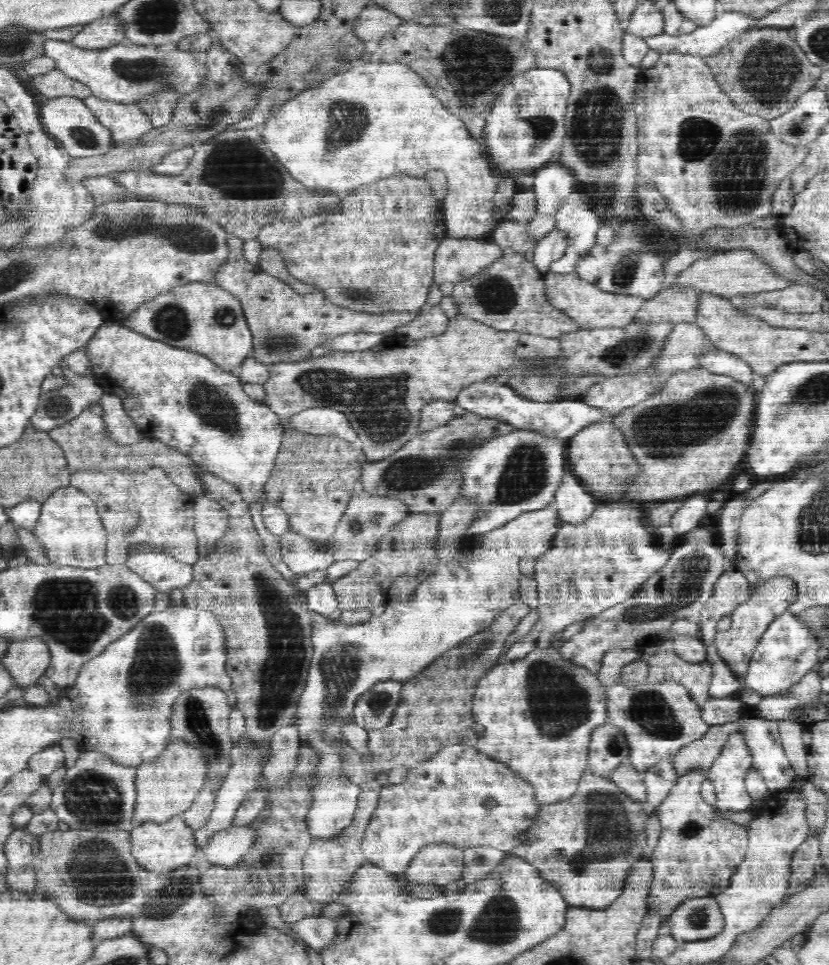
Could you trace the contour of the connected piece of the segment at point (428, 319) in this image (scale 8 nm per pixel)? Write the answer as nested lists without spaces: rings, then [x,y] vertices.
[[[432,307],[429,311],[423,310],[422,315],[414,322],[399,327],[393,333],[404,335],[411,340],[436,337],[446,332],[449,318],[440,307]]]

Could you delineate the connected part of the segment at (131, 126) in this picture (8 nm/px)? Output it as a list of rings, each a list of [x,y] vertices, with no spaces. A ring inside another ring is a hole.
[[[90,95],[85,98],[85,103],[102,124],[111,128],[115,144],[120,140],[138,138],[153,126],[145,108],[136,101],[123,102]]]

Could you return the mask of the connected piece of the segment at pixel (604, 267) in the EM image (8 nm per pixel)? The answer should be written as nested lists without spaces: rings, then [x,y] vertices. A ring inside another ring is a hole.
[[[642,212],[624,214],[620,222],[612,243],[608,246],[600,246],[594,241],[586,252],[577,258],[573,272],[606,292],[627,292],[648,299],[671,281],[664,268],[683,247],[681,232],[660,225],[655,218],[648,217],[648,214]]]

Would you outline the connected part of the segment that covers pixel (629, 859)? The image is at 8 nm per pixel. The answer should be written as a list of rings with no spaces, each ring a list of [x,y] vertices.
[[[584,772],[579,779],[580,782],[574,796],[563,800],[560,803],[550,804],[539,808],[532,820],[530,820],[528,828],[526,828],[524,832],[520,832],[516,844],[507,851],[507,854],[508,856],[520,857],[521,859],[528,861],[528,863],[538,871],[540,878],[554,884],[554,886],[564,894],[564,898],[568,900],[567,903],[570,904],[570,907],[604,908],[604,906],[608,906],[612,900],[616,900],[616,896],[620,894],[621,886],[626,876],[626,870],[628,870],[629,866],[634,864],[636,860],[646,857],[645,849],[642,848],[642,850],[640,850],[640,846],[642,840],[647,840],[647,835],[644,834],[646,833],[647,815],[650,812],[636,812],[636,810],[640,809],[634,808],[632,804],[628,804],[629,801],[624,800],[624,794],[621,794],[620,790],[616,790],[616,786],[614,786],[614,783],[610,780],[604,780],[604,778],[600,778],[590,772]]]

